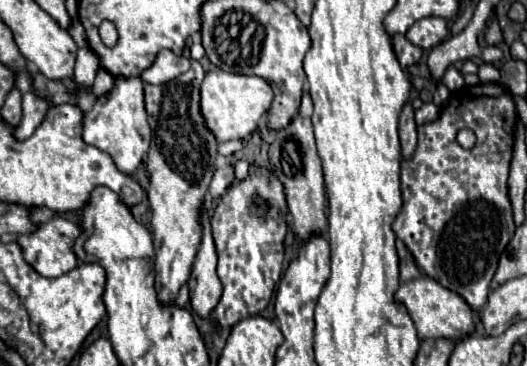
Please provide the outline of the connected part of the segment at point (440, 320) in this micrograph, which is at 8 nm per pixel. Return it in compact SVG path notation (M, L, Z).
M422 274L410 282L404 282L396 292L396 300L406 304L406 308L410 310L410 316L414 320L420 340L426 340L426 338L460 340L476 330L476 322L474 322L476 314L472 314L472 308L464 302L464 298L460 298L456 292L440 286L440 282L436 282L434 278L428 278L426 274Z

